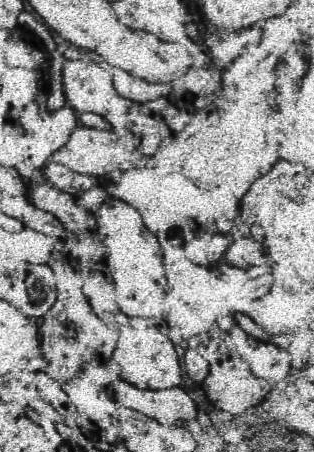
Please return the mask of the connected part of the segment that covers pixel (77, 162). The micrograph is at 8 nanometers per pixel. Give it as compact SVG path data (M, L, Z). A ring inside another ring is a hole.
M77 127L73 131L69 143L65 145L65 149L57 151L51 159L57 161L59 165L67 167L69 171L75 171L81 175L91 175L91 177L109 175L113 169L121 169L125 173L127 169L147 165L147 157L143 157L131 141L119 139L113 131L97 131L97 129L89 129L89 127Z

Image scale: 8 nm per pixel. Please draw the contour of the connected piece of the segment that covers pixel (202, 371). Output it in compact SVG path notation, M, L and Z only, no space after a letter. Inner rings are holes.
M185 349L185 371L193 381L203 381L209 371L209 363L193 349Z

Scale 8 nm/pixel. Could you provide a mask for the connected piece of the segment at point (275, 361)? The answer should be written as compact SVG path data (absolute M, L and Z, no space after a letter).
M237 325L229 329L227 345L229 349L237 349L237 355L245 361L245 365L251 369L255 377L261 377L271 385L277 385L291 367L289 353L285 349L257 341L243 333Z

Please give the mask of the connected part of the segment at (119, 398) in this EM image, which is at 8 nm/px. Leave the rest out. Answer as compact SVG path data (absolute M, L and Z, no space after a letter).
M115 381L115 401L121 407L145 413L163 425L179 425L195 419L195 403L181 387L169 389L137 389L127 381Z

